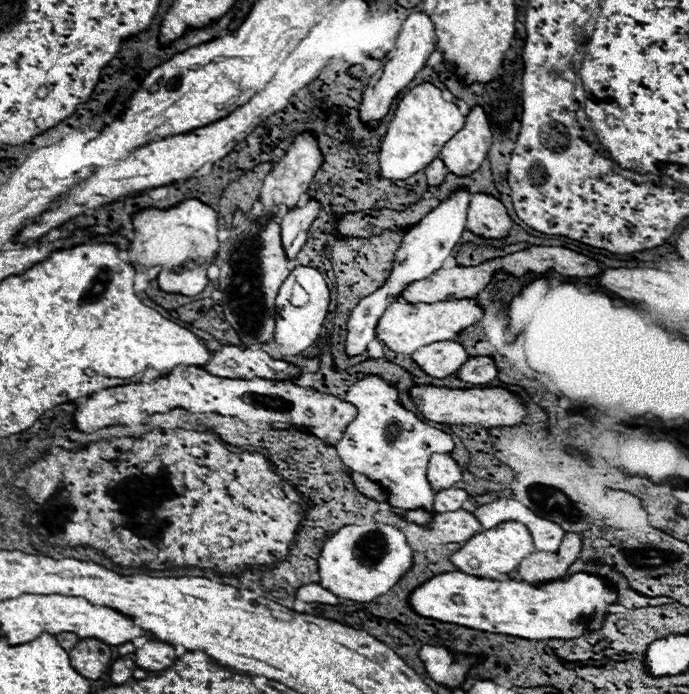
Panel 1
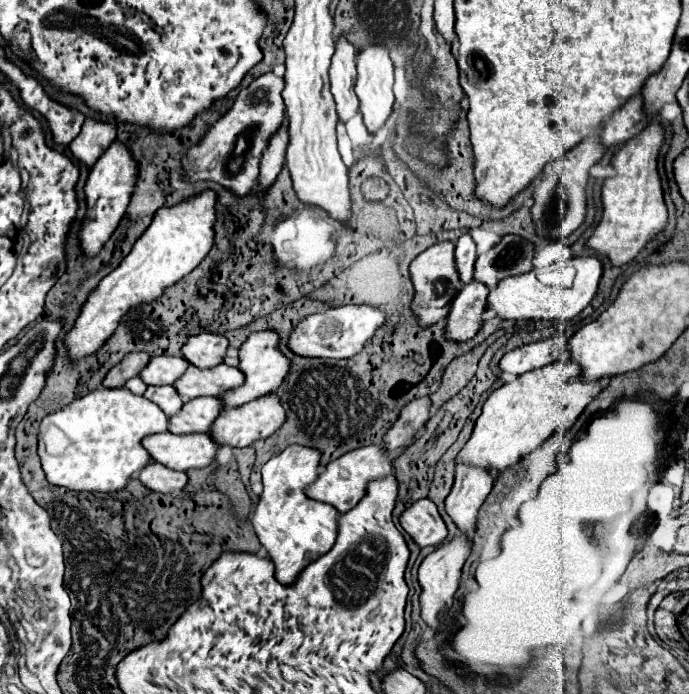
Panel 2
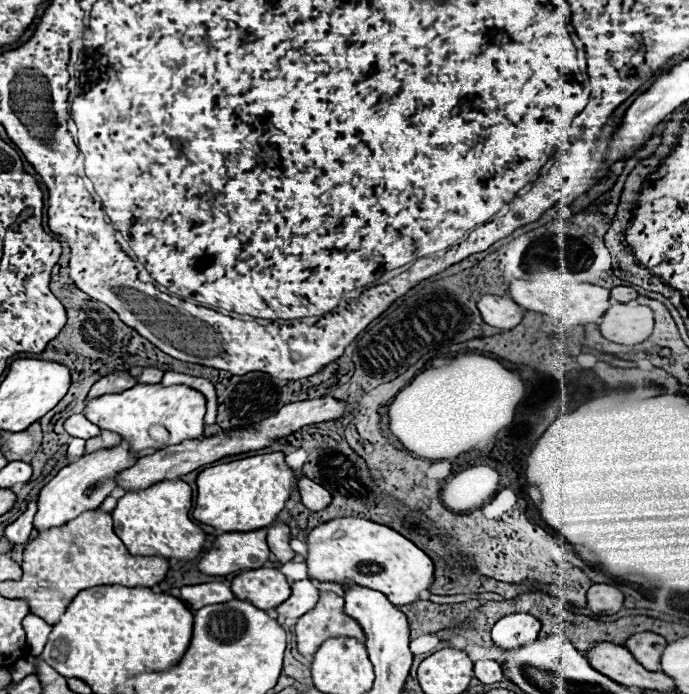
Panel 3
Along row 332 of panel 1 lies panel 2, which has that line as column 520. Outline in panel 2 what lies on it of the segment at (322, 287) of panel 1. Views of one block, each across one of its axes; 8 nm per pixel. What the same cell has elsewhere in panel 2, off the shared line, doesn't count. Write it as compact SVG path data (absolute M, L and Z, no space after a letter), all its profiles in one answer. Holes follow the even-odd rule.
M578 256L566 262L554 262L546 268L534 268L520 276L504 278L488 296L488 308L502 320L566 320L580 314L598 290L602 262L596 256Z

